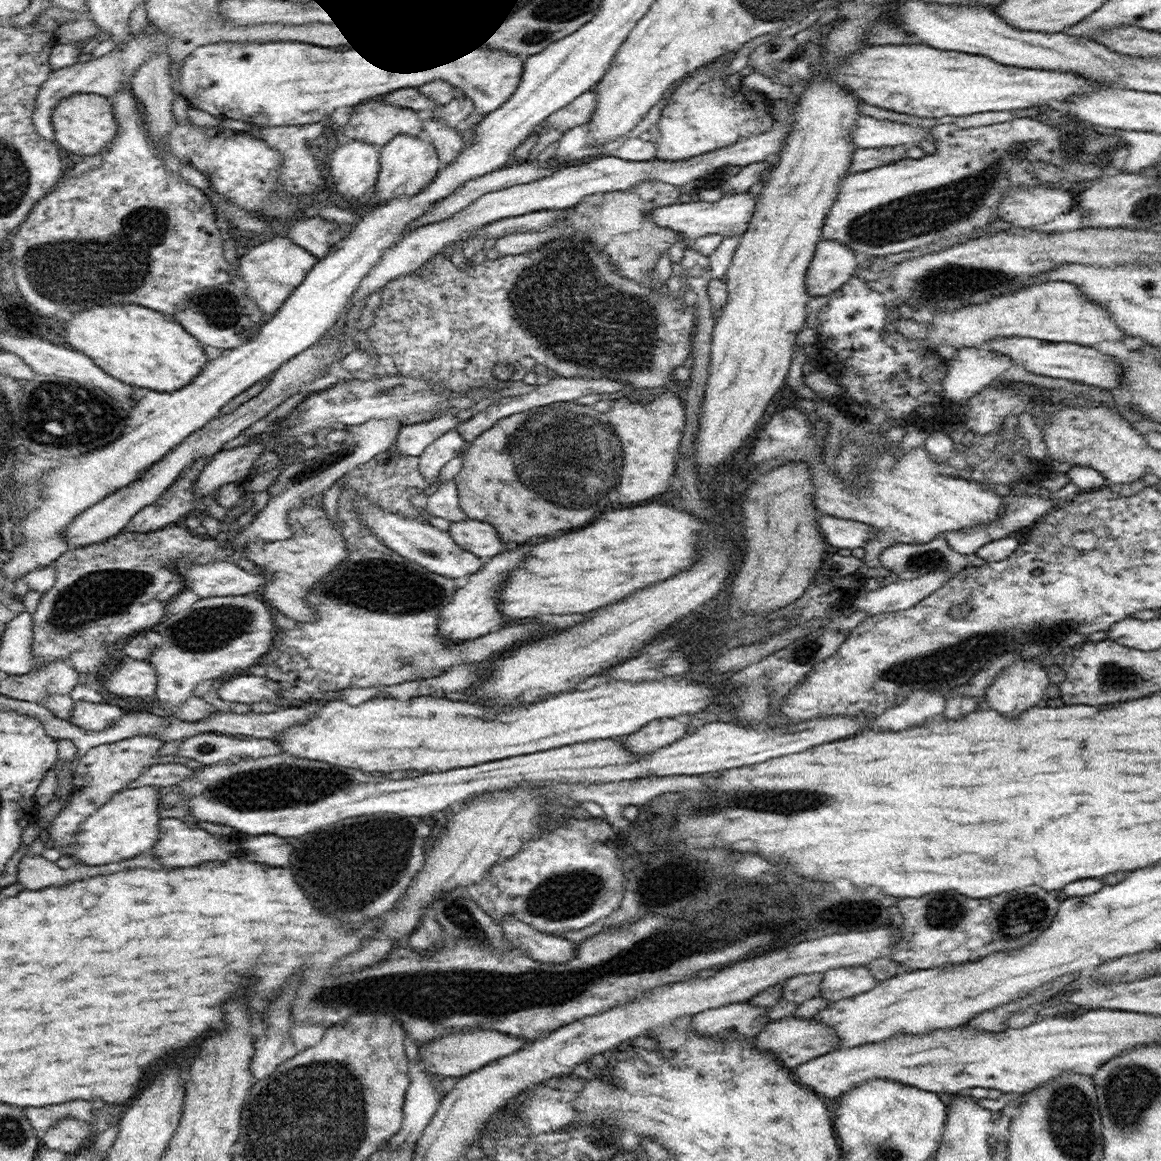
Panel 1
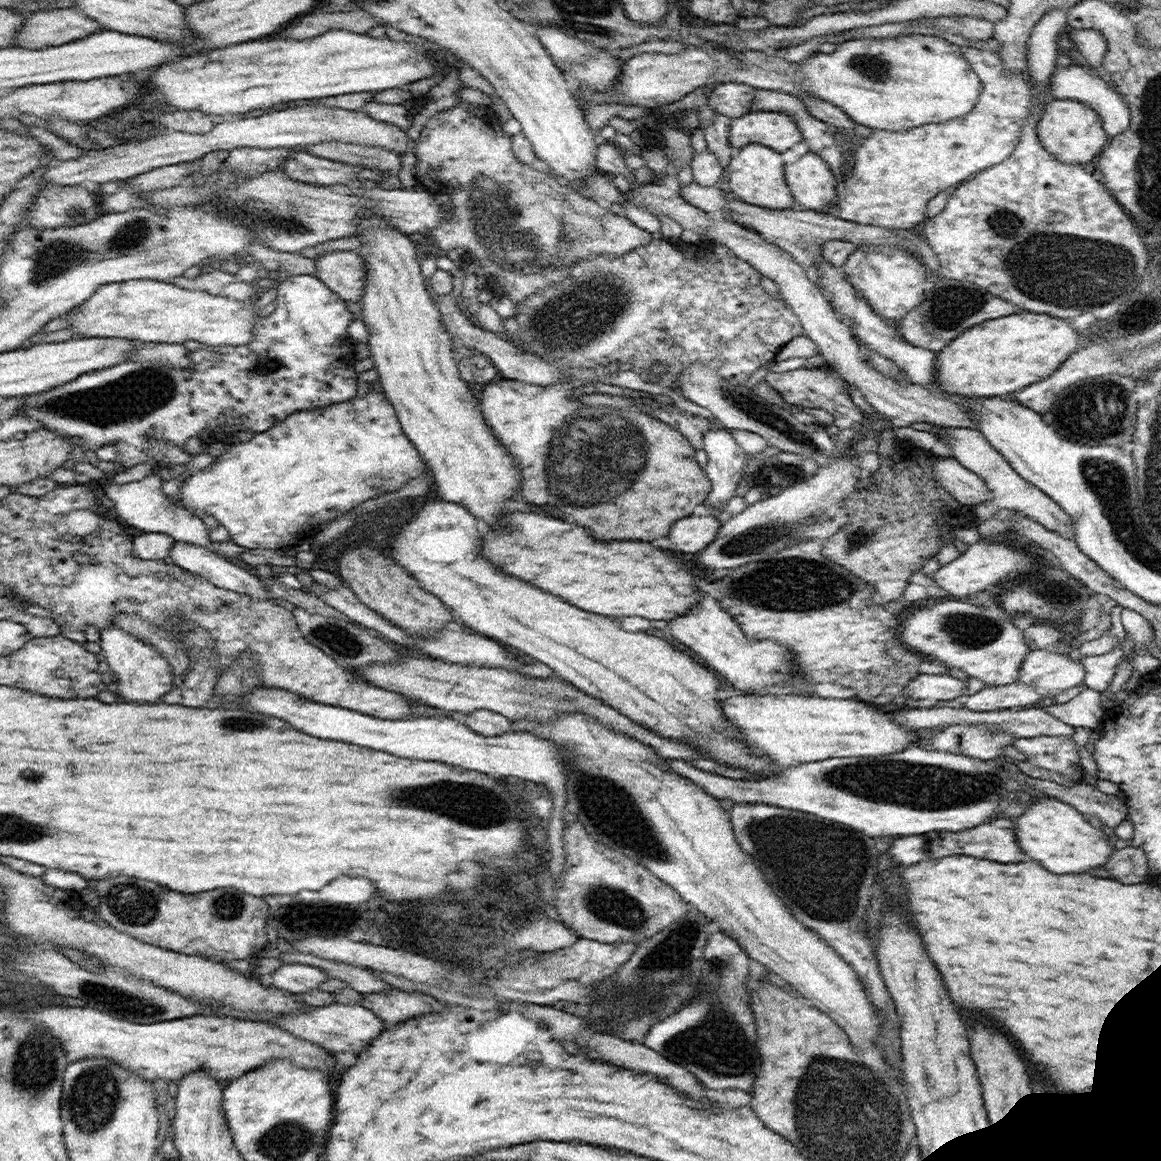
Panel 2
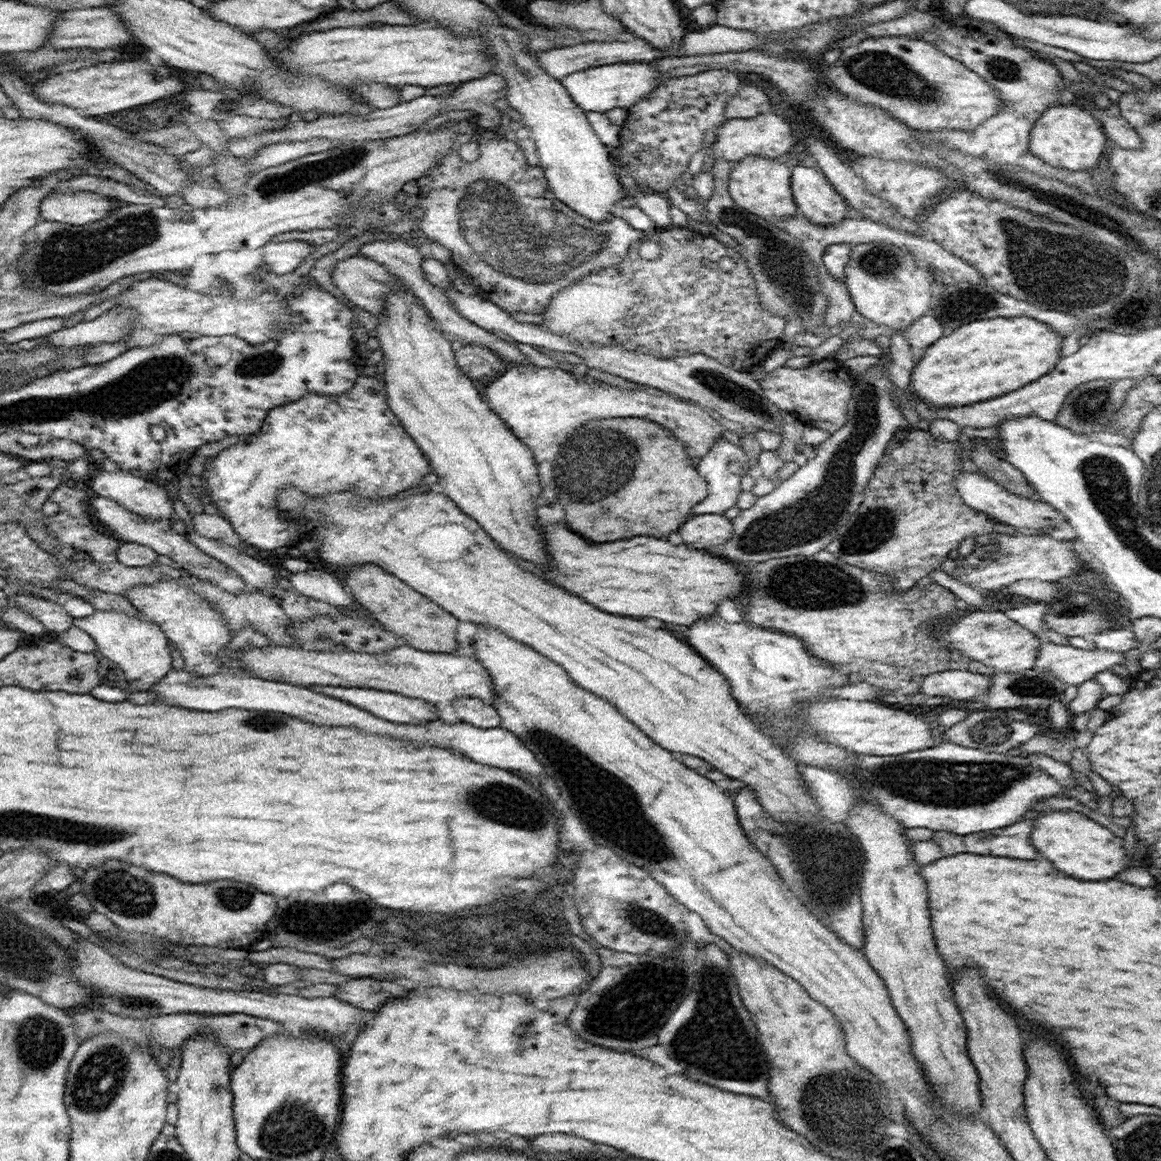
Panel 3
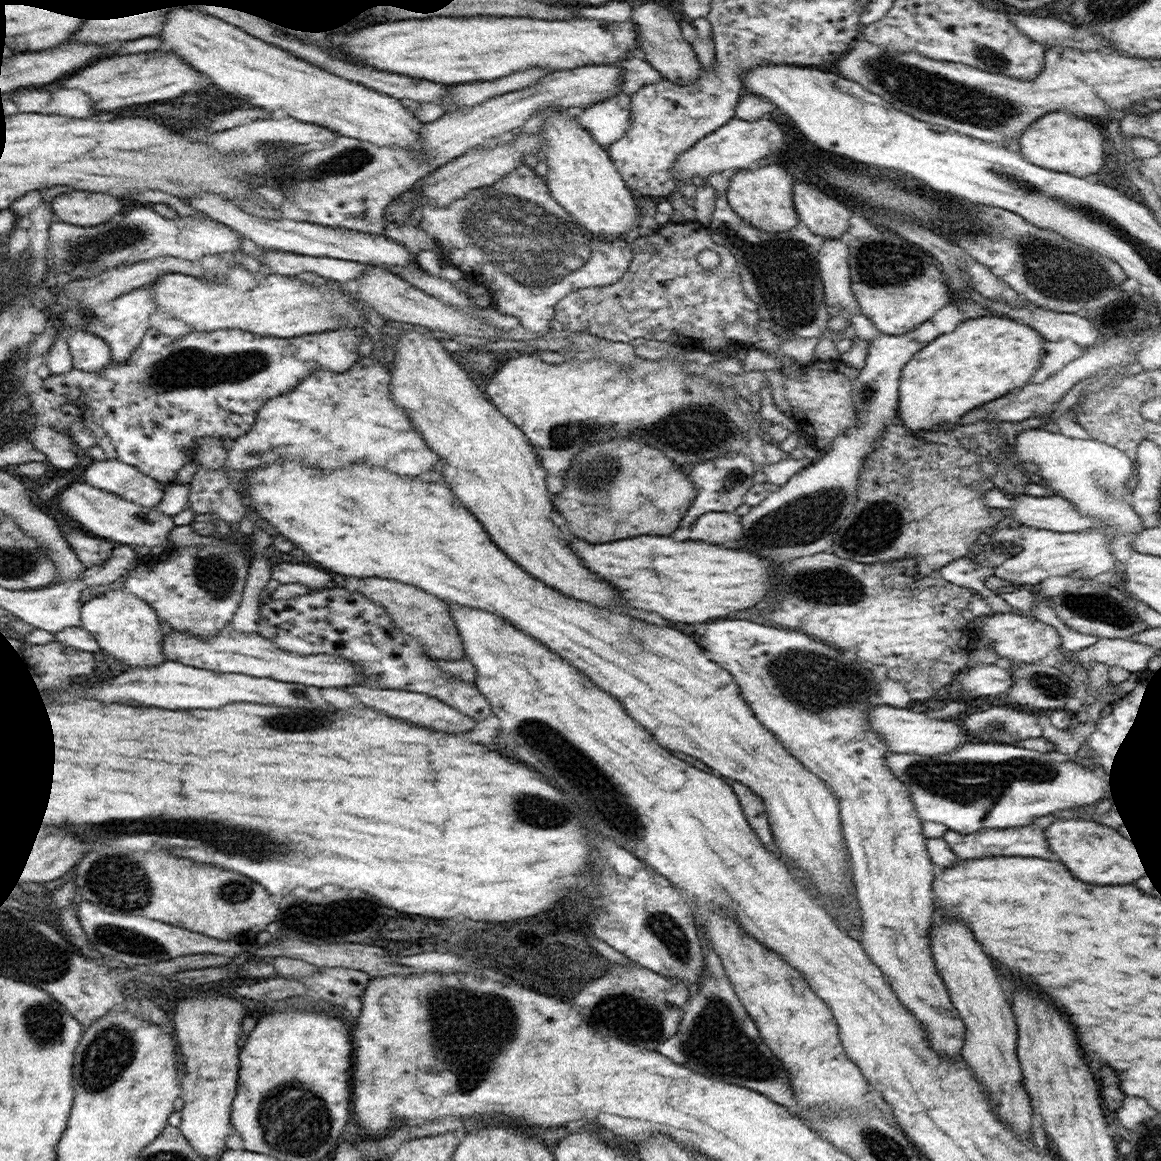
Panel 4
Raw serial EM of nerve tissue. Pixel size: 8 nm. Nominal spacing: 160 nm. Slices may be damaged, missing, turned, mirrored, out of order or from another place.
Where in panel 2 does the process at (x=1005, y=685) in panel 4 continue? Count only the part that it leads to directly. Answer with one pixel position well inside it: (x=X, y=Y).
(x=939, y=688)

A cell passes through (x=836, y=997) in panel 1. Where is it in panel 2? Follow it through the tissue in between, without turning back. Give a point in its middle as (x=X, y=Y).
(x=300, y=978)

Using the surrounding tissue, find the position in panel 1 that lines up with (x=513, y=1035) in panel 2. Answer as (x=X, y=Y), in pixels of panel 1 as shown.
(x=647, y=1035)

